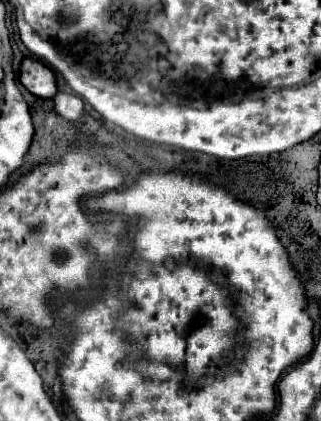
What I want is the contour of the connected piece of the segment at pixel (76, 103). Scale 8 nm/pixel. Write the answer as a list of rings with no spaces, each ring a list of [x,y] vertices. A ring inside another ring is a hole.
[[[57,92],[53,96],[53,104],[57,114],[61,114],[67,120],[77,120],[83,114],[83,104],[81,98],[75,94],[67,94],[67,92]]]

